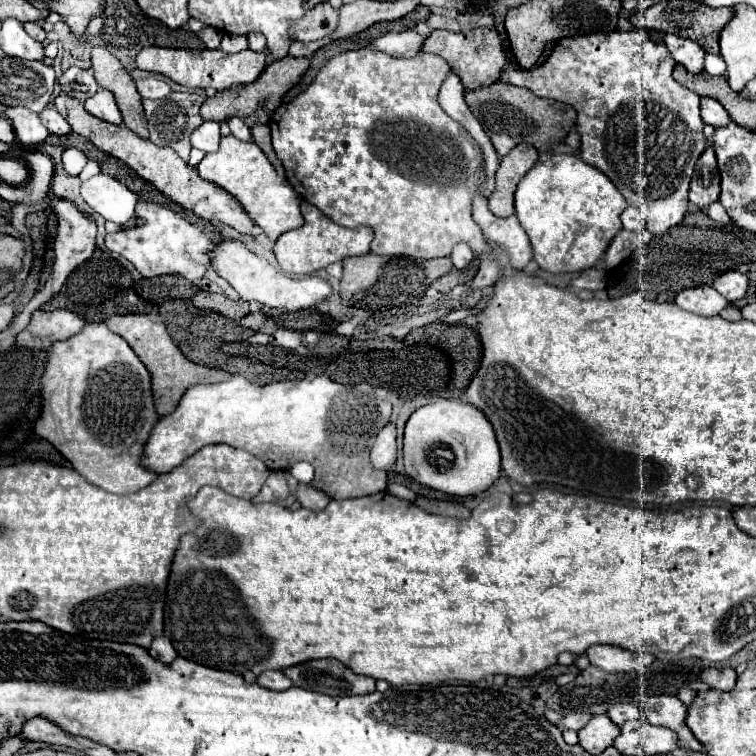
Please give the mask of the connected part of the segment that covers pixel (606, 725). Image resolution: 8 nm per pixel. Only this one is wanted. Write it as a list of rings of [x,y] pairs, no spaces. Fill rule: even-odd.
[[[594,715],[580,731],[578,731],[578,737],[580,737],[580,745],[592,753],[592,755],[598,755],[602,753],[604,749],[608,749],[612,745],[612,741],[620,735],[620,727],[614,725],[608,715]]]

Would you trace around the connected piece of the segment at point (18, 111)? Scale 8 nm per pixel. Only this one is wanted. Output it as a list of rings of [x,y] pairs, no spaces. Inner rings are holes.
[[[8,107],[8,111],[4,115],[12,121],[16,141],[22,147],[36,147],[36,145],[44,143],[46,137],[50,135],[48,129],[42,125],[40,117],[32,111],[28,111],[26,107]]]

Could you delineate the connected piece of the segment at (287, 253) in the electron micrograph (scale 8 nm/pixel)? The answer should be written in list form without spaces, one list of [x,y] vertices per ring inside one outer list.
[[[302,201],[300,209],[302,209],[302,215],[304,215],[306,221],[318,221],[318,223],[310,223],[310,227],[314,227],[314,231],[306,231],[306,221],[304,221],[304,225],[300,229],[286,231],[284,235],[278,237],[278,245],[274,245],[274,255],[278,251],[278,257],[276,257],[278,265],[286,273],[310,275],[310,273],[314,273],[318,269],[328,267],[334,261],[342,261],[342,259],[354,257],[354,255],[366,255],[370,251],[370,243],[372,243],[372,231],[370,231],[370,227],[348,229],[348,227],[336,225],[334,221],[330,221],[322,211],[318,211],[308,201]]]

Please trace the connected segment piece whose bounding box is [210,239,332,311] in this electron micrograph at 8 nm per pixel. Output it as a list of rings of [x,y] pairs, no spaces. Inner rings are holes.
[[[222,241],[210,253],[212,267],[220,277],[224,277],[238,295],[248,303],[260,303],[272,309],[282,311],[302,311],[302,309],[316,309],[316,305],[332,295],[332,287],[322,277],[302,277],[294,279],[278,269],[274,269],[264,257],[252,253],[242,241]]]

